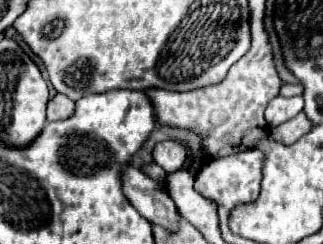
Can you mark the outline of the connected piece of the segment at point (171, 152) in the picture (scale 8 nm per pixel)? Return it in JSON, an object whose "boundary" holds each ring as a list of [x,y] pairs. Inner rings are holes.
{"boundary":[[[162,141],[154,147],[154,163],[158,163],[166,173],[174,173],[178,169],[182,169],[184,161],[186,161],[186,155],[184,155],[184,149],[180,143],[176,141]]]}

